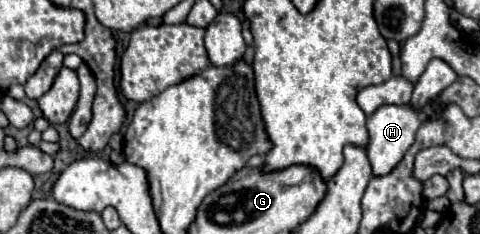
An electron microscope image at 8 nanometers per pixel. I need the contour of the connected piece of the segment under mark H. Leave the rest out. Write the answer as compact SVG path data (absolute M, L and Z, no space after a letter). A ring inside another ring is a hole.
M410 103L384 105L374 115L368 117L368 133L370 133L370 137L368 137L366 151L368 151L368 159L372 163L372 173L374 175L386 175L396 167L396 163L404 157L408 147L414 143L414 135L416 135L420 125L422 125L420 113Z

